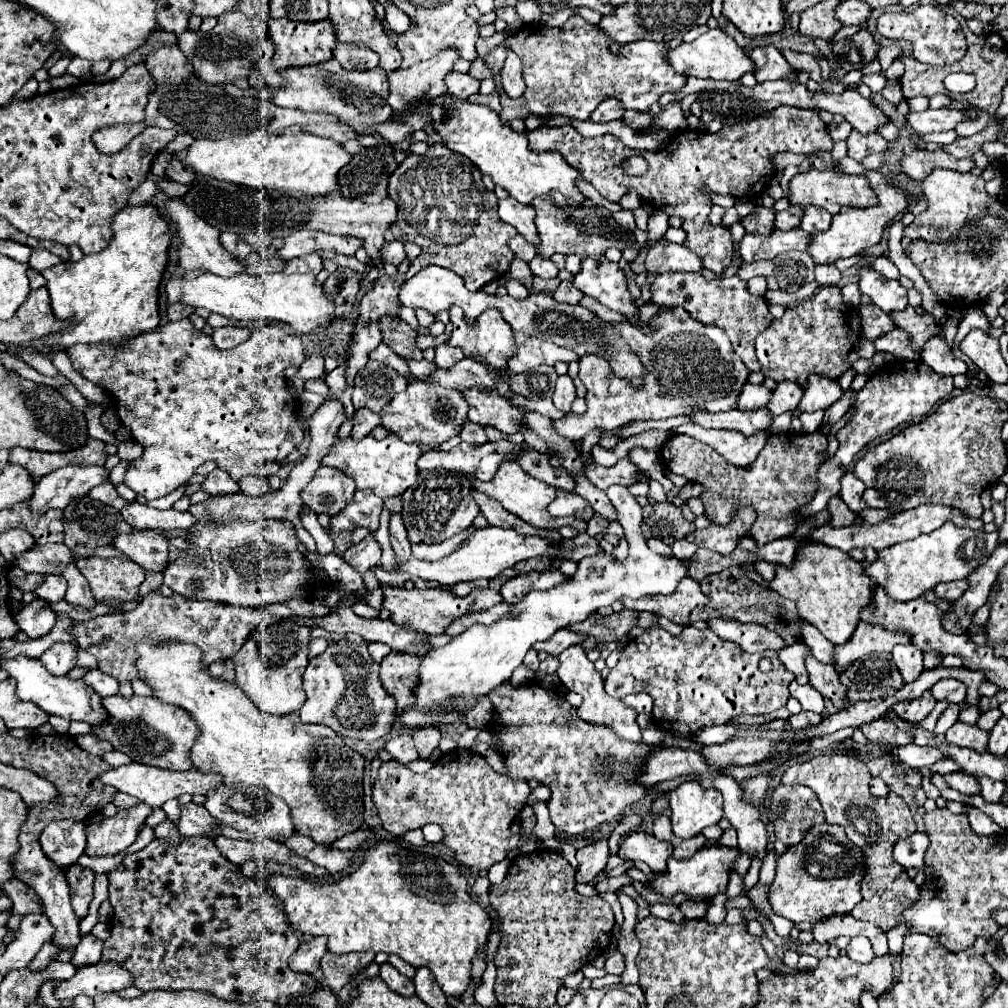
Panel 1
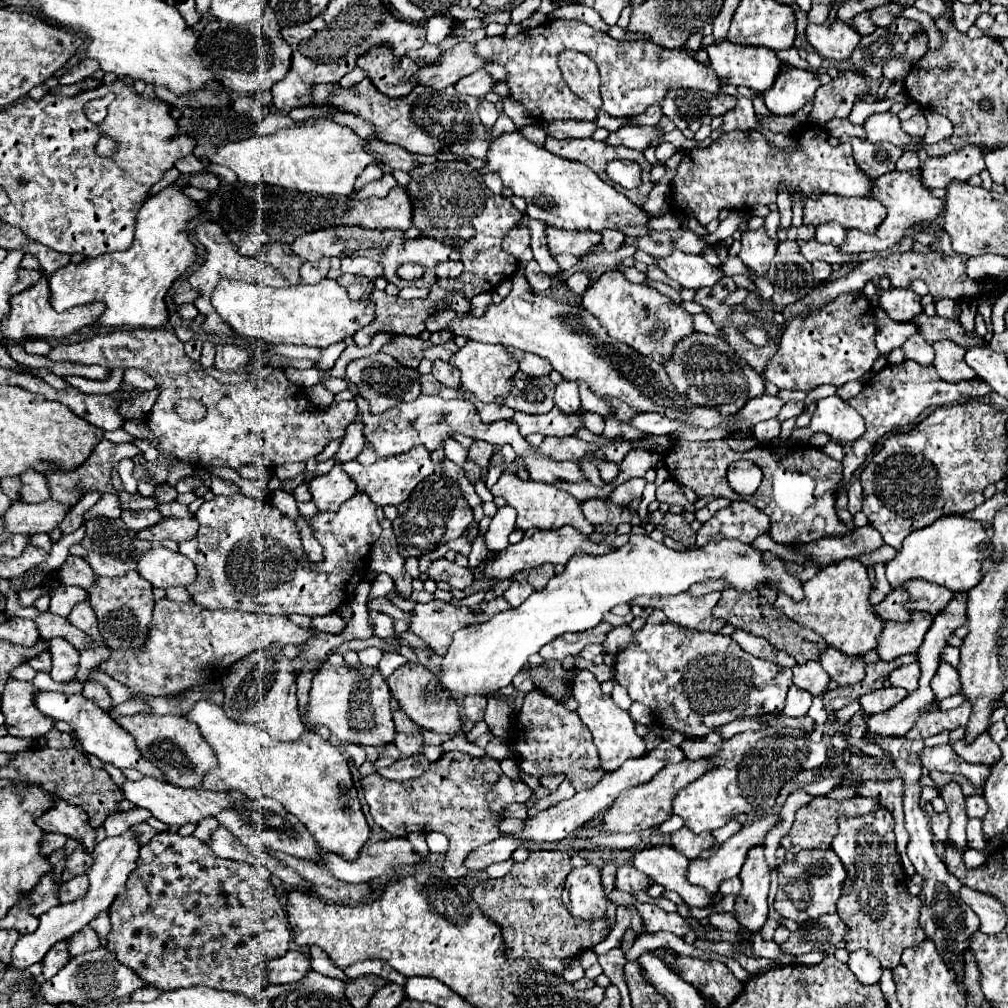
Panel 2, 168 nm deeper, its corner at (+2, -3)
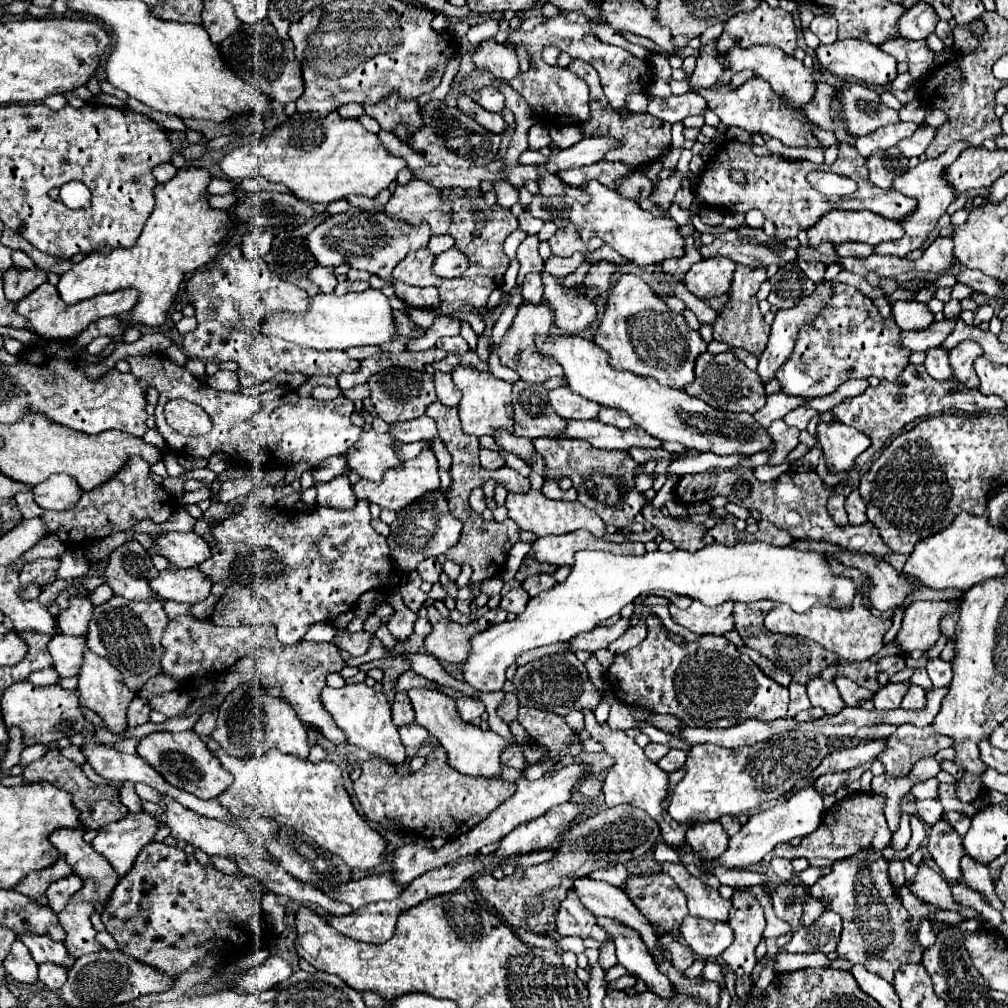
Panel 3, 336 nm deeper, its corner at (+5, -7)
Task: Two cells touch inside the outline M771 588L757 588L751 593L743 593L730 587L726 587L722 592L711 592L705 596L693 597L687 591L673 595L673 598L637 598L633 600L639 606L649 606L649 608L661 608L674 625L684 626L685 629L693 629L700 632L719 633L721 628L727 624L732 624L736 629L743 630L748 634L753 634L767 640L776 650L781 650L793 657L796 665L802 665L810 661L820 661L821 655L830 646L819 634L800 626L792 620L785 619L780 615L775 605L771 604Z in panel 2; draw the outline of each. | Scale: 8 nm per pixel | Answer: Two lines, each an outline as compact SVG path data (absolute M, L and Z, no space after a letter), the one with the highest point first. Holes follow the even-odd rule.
M726 587L720 592L720 600L713 609L713 614L716 618L725 619L727 624L732 624L738 630L767 640L776 650L781 650L793 657L796 665L820 661L825 649L830 647L829 644L813 630L782 617L779 610L775 609L775 605L771 604L771 592L773 592L771 588L757 588L751 593L743 593Z
M687 591L673 595L673 598L637 598L633 600L639 606L649 608L661 608L674 625L684 626L685 629L693 629L700 632L719 633L726 625L726 620L716 618L713 609L720 600L720 592L711 592L705 596L693 597Z

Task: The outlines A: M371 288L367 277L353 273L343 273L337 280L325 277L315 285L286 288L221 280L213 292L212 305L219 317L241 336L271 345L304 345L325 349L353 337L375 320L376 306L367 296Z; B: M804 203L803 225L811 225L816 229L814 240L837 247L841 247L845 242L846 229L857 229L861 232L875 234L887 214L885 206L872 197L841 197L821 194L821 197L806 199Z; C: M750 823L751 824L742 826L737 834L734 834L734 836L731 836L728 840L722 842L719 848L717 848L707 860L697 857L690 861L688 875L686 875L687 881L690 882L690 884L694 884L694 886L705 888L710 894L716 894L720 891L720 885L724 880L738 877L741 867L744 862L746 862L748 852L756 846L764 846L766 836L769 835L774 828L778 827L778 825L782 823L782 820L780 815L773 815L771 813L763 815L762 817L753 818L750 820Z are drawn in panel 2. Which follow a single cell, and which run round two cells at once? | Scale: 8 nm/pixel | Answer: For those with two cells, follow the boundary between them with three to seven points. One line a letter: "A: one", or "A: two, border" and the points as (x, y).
A: two, border (336, 280), (352, 299), (366, 296)
B: two, border (815, 228), (827, 221), (837, 221), (846, 228)
C: one

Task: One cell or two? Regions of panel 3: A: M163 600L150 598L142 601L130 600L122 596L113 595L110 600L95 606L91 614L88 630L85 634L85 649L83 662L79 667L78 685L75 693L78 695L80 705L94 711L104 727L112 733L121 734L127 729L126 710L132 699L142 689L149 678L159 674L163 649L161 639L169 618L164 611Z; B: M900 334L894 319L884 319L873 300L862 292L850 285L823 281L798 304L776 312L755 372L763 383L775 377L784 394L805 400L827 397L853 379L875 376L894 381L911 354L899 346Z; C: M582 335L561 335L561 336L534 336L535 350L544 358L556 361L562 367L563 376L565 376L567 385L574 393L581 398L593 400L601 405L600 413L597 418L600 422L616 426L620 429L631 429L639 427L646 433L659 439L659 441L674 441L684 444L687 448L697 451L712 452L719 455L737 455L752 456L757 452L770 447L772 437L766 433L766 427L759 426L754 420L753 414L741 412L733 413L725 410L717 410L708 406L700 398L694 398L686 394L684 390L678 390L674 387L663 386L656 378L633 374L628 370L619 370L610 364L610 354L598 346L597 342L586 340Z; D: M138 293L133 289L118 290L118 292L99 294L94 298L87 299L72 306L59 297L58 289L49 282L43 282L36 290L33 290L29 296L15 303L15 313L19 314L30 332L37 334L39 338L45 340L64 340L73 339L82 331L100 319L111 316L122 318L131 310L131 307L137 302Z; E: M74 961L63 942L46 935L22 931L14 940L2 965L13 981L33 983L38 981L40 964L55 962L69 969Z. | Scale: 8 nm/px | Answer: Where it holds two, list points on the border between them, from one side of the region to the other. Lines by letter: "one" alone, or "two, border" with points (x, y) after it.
A: two, border (86, 646), (105, 657), (119, 672), (122, 680), (136, 693)
B: two, border (835, 285), (825, 307), (800, 329), (792, 351), (777, 368), (775, 376)
C: two, border (601, 407), (608, 406), (622, 409), (637, 426)
D: one
E: two, border (18, 937), (29, 951), (30, 956), (39, 964)

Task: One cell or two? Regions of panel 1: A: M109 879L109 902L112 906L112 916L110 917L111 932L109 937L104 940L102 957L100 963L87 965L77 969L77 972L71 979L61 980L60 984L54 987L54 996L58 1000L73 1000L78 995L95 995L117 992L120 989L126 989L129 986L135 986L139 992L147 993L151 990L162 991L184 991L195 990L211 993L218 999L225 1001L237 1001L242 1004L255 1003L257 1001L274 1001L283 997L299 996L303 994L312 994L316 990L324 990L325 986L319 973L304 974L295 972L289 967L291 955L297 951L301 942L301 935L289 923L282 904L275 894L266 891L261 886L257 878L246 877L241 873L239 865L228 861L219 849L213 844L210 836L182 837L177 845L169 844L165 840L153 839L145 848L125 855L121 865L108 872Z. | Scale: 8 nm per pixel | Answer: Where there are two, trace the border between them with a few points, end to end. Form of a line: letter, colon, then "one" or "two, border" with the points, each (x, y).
A: two, border (100, 961), (116, 961), (132, 976), (132, 985)

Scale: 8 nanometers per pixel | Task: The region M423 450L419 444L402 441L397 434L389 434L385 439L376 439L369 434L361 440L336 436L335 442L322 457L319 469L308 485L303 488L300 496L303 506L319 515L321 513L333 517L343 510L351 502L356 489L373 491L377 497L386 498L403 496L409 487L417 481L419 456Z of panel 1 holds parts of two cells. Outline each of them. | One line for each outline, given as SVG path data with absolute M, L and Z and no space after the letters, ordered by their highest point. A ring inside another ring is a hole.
M369 434L363 436L361 440L352 438L352 435L345 438L336 436L335 442L322 457L320 466L333 467L338 471L343 471L355 480L356 489L367 489L373 491L377 497L386 498L403 496L409 487L417 481L419 456L423 450L419 444L402 441L397 434L389 434L385 439L376 439Z
M319 466L300 496L303 506L309 507L316 515L323 513L333 517L351 502L355 490L355 480L344 475L343 471Z

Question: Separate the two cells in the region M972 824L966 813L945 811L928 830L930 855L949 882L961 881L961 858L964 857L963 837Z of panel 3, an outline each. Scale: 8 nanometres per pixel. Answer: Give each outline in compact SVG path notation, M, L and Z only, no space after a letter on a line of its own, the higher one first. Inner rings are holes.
M945 811L944 817L945 820L954 828L955 832L958 832L959 836L962 837L965 836L972 824L972 817L966 815L966 813Z
M941 817L928 830L930 855L949 882L961 881L961 858L964 857L963 837Z

